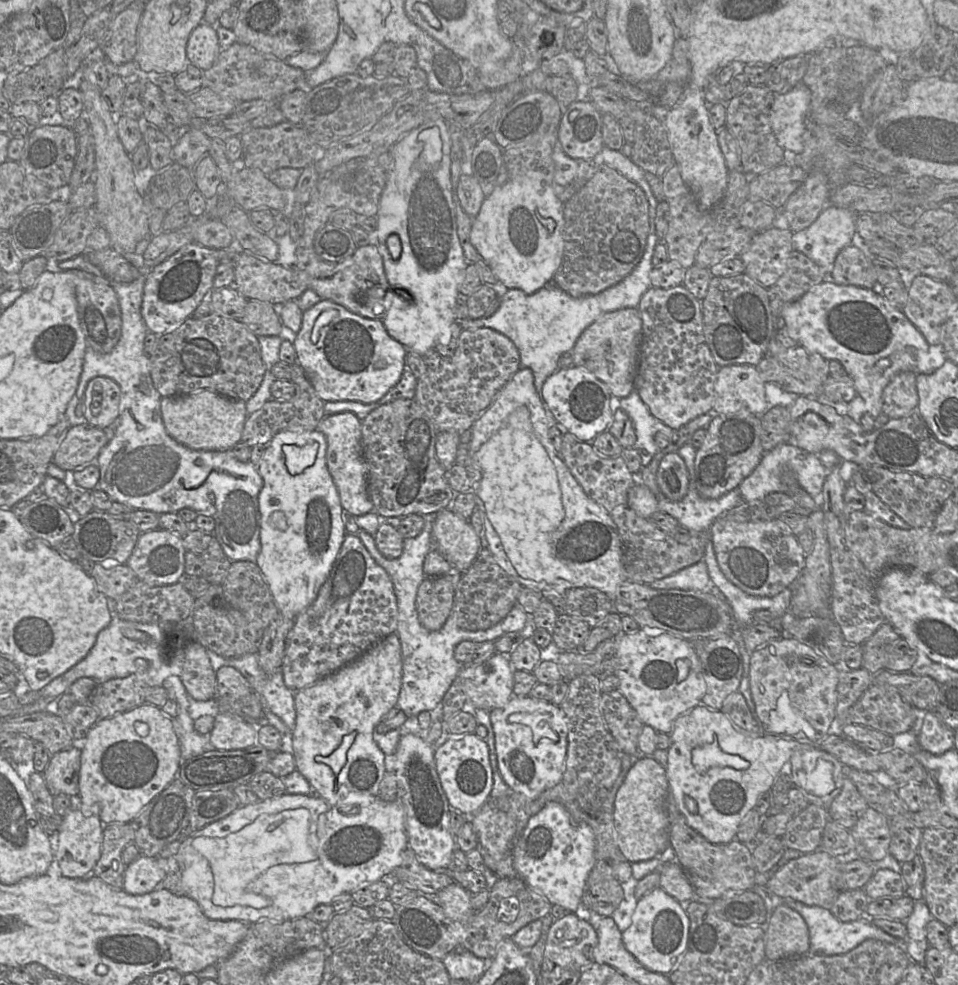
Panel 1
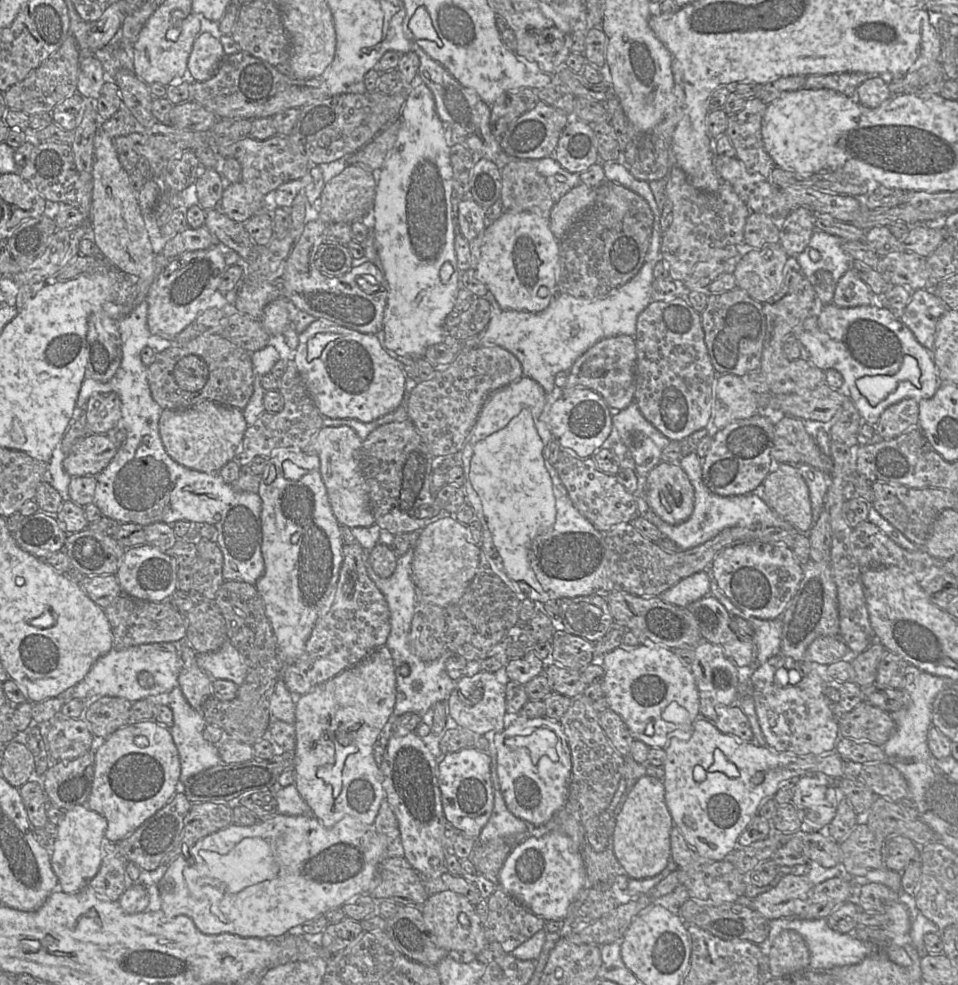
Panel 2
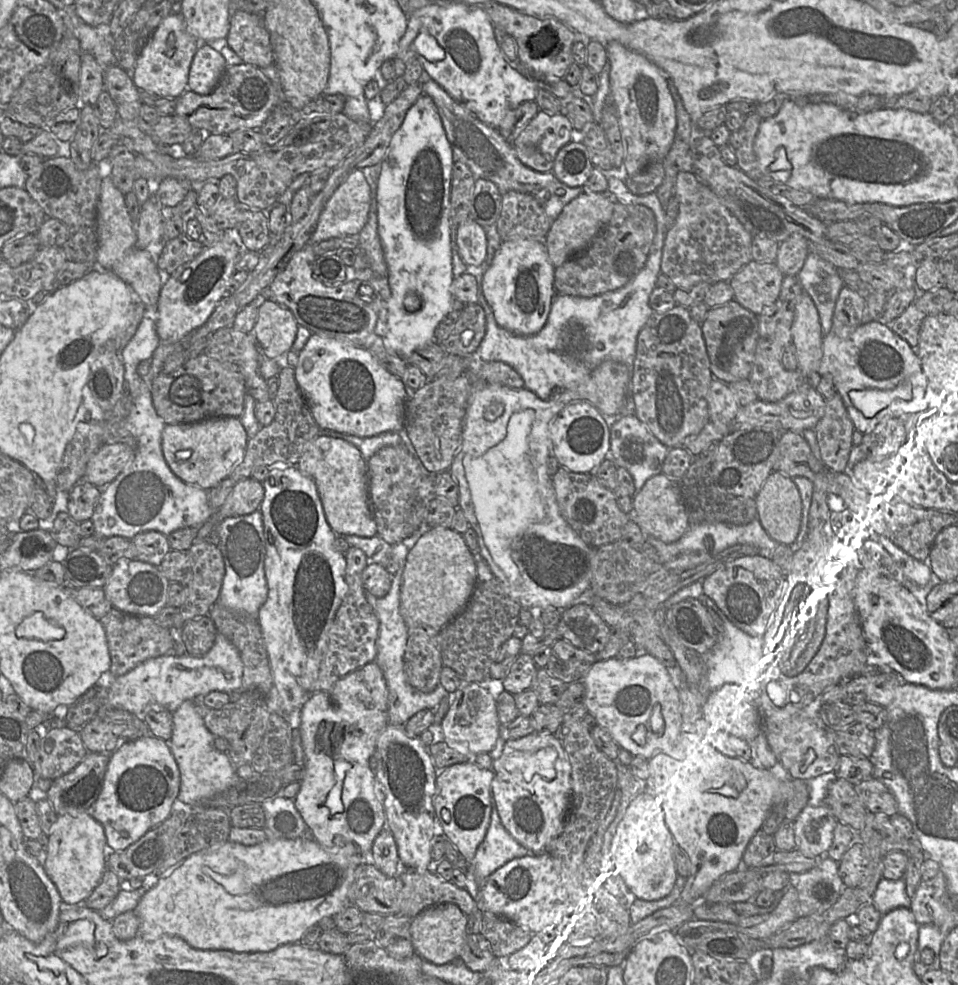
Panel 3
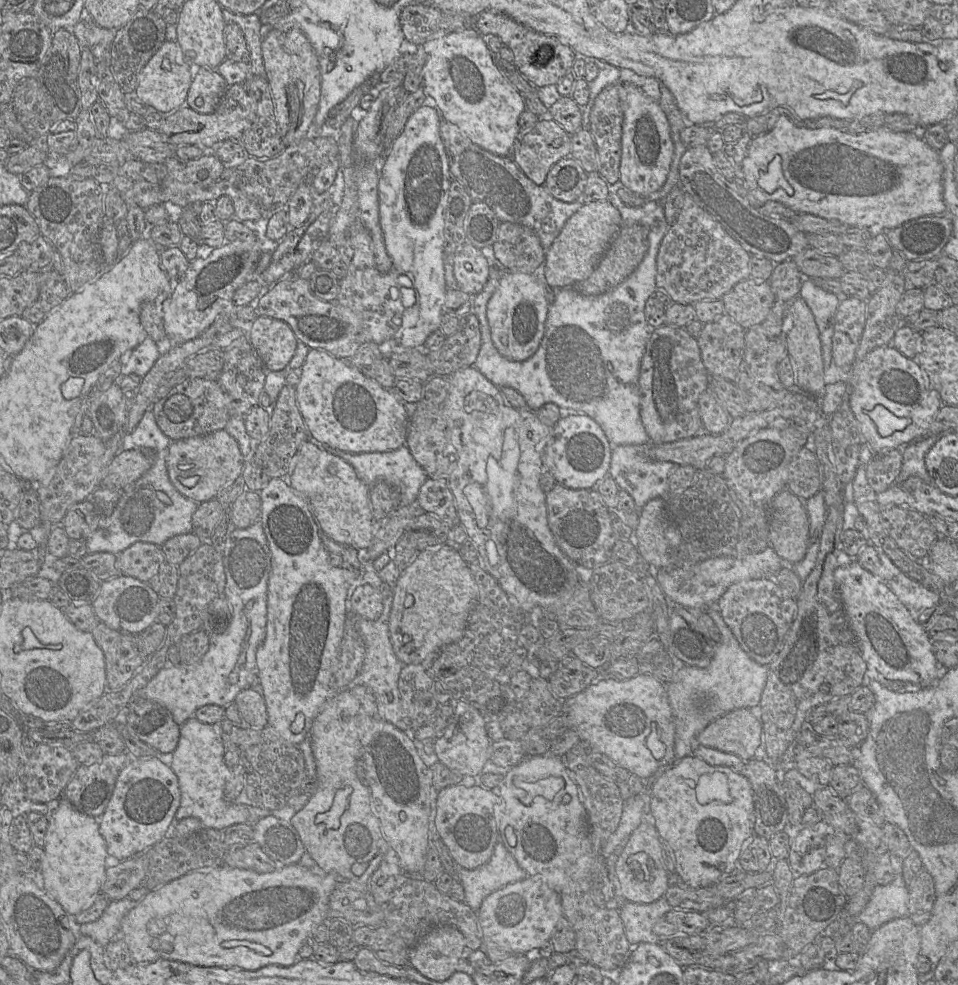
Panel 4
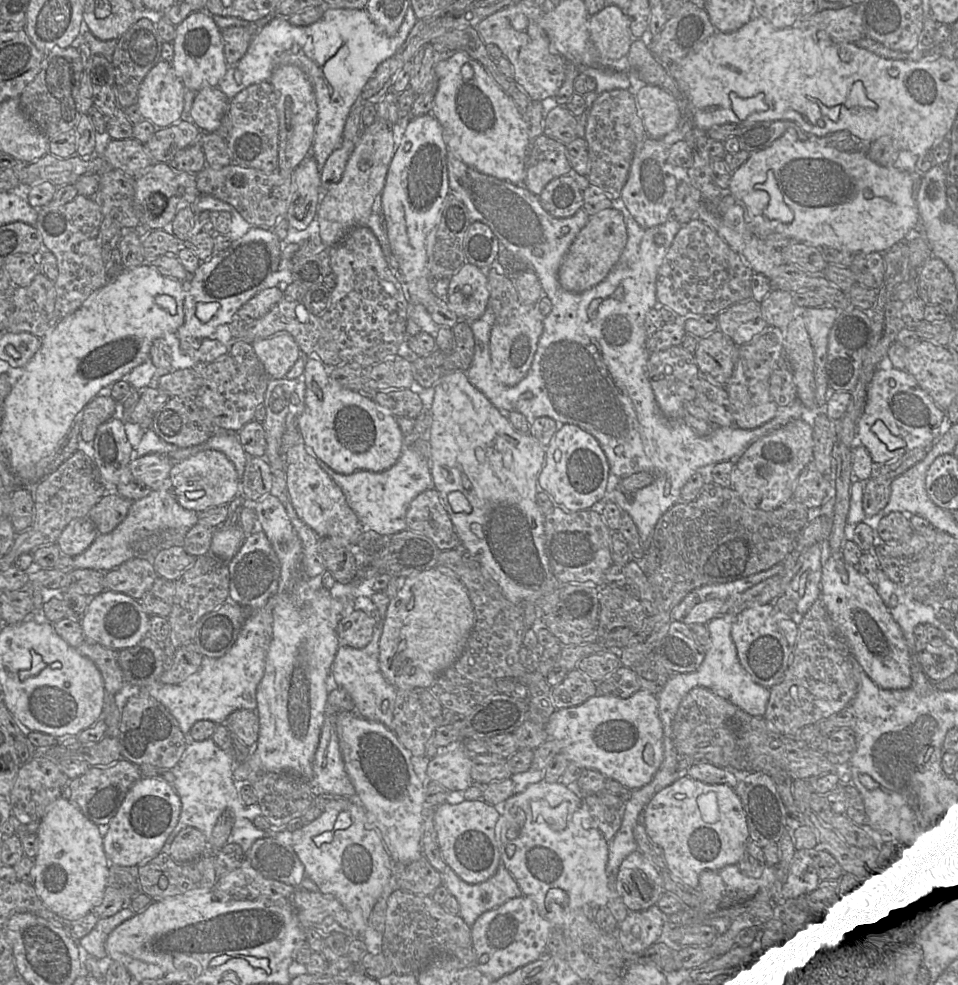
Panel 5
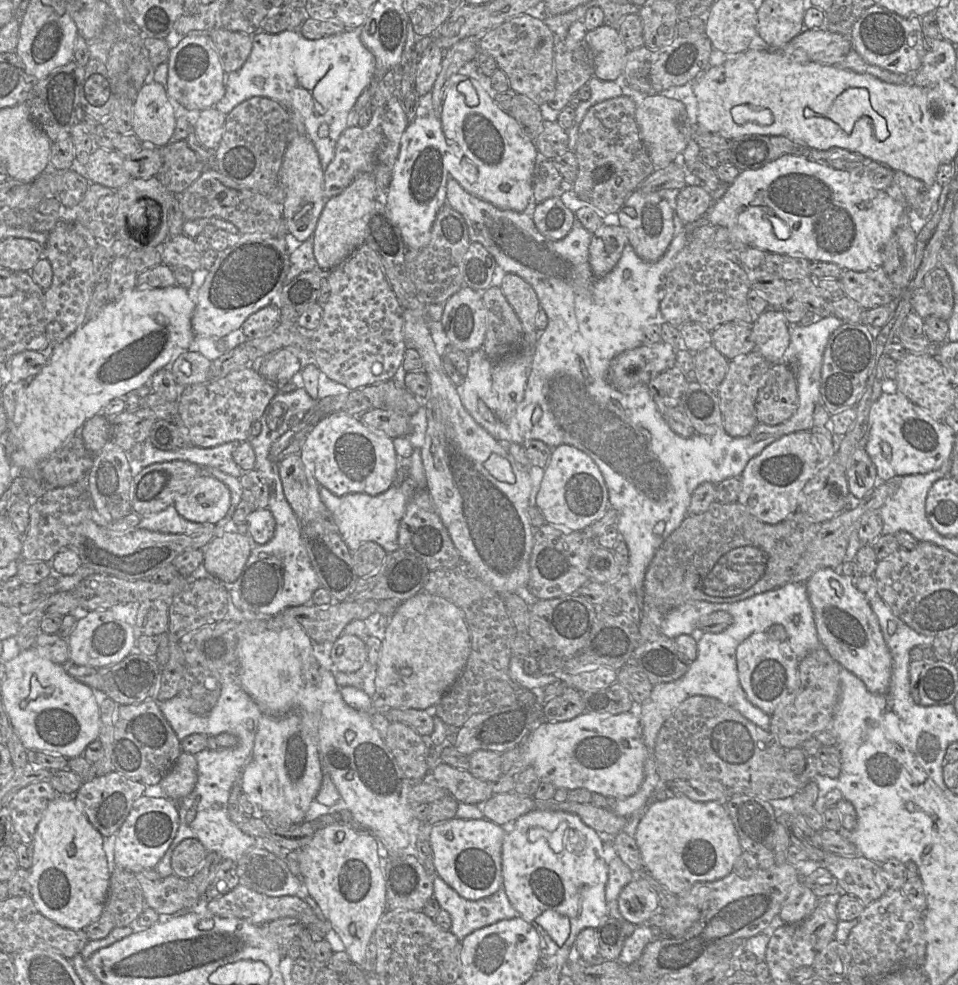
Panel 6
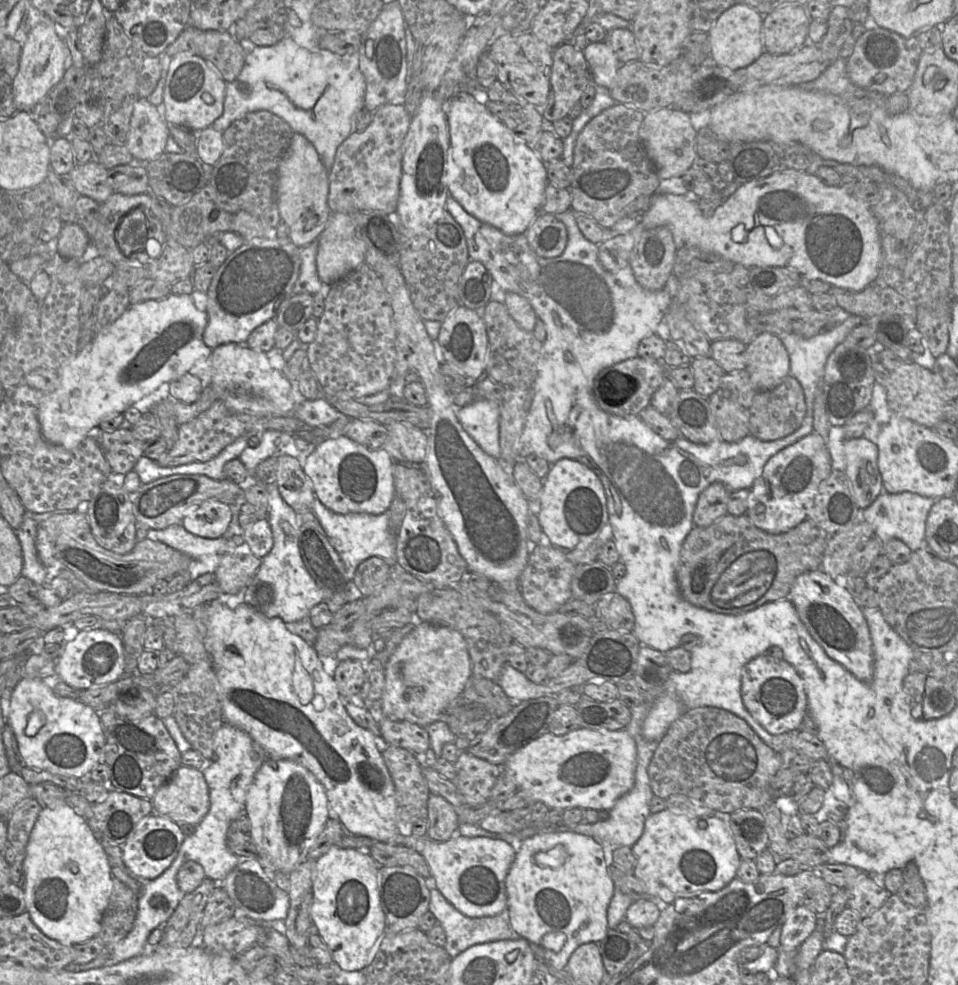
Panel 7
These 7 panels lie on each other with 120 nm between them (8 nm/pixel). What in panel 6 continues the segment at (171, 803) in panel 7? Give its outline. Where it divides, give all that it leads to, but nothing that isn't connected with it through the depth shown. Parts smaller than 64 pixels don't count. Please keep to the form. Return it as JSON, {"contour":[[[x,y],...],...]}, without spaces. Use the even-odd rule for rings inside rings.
{"contour":[[[183,751],[159,784],[164,797],[177,803],[192,792],[197,782],[197,776],[195,756]]]}

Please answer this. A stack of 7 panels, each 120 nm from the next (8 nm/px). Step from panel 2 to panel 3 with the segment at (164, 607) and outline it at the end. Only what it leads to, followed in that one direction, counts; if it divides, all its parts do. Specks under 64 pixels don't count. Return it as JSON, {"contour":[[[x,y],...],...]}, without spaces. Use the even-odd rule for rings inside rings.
{"contour":[[[112,607],[97,619],[106,633],[111,658],[109,670],[114,677],[126,674],[149,658],[168,654],[174,645],[172,630],[158,625],[154,617],[128,614]]]}

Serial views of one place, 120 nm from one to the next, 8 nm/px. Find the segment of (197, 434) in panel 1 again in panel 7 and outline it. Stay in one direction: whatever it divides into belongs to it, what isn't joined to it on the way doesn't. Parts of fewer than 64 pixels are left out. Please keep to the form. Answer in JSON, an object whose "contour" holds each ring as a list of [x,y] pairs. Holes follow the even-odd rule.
{"contour":[[[211,498],[186,513],[184,528],[199,537],[219,538],[227,531],[232,516],[231,507]]]}

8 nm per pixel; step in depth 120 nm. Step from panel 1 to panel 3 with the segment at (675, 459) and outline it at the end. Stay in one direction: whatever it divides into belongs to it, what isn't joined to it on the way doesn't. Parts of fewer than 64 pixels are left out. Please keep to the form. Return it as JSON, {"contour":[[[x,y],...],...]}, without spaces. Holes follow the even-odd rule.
{"contour":[[[663,473],[651,477],[641,491],[634,496],[631,519],[647,535],[664,543],[682,538],[691,527],[691,520],[680,492],[680,484],[673,482]]]}

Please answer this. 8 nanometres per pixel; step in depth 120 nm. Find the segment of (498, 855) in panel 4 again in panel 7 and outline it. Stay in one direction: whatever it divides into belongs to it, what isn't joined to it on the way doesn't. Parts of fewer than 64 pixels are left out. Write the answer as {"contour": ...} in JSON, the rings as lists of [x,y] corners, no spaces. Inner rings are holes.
{"contour":[[[436,887],[430,890],[429,911],[445,931],[444,947],[452,959],[473,945],[512,939],[516,936],[510,924],[508,909],[495,916],[470,918],[458,911]]]}

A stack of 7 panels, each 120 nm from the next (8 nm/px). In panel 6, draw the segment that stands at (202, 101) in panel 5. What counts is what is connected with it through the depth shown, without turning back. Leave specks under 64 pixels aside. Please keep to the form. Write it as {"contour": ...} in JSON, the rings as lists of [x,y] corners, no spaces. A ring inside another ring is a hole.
{"contour":[[[212,107],[199,112],[194,125],[196,136],[203,147],[216,151],[225,130],[227,115]]]}

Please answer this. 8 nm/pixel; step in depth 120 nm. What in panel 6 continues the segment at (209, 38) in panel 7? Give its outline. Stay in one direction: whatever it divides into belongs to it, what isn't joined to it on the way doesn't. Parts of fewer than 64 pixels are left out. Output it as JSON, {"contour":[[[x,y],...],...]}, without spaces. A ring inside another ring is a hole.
{"contour":[[[217,27],[208,33],[226,74],[240,69],[252,48],[252,35]]]}

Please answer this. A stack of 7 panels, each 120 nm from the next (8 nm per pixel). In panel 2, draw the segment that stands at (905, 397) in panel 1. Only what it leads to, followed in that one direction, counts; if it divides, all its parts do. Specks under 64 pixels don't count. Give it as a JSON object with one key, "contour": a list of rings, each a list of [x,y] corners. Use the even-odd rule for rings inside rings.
{"contour":[[[905,398],[887,407],[875,426],[874,436],[861,443],[874,444],[882,440],[893,439],[909,429],[918,426],[919,403],[912,398]]]}

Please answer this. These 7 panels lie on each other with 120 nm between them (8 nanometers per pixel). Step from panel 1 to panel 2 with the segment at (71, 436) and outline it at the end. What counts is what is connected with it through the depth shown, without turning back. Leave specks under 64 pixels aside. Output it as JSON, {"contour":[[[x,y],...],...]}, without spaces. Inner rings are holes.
{"contour":[[[87,434],[75,442],[63,461],[63,468],[72,477],[96,477],[110,463],[117,450],[108,435]]]}

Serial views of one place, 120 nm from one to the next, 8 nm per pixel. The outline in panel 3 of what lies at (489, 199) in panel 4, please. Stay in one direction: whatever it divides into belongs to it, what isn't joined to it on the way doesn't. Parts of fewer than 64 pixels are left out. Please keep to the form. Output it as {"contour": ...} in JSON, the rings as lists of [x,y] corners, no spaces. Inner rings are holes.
{"contour":[[[424,70],[418,83],[422,84],[423,92],[434,101],[452,149],[453,162],[466,164],[475,179],[482,178],[493,182],[502,195],[511,190],[532,195],[552,221],[571,200],[583,192],[583,187],[569,187],[561,183],[552,171],[538,172],[525,166],[517,158],[511,143],[507,142],[497,129],[479,120],[462,103],[454,100]]]}

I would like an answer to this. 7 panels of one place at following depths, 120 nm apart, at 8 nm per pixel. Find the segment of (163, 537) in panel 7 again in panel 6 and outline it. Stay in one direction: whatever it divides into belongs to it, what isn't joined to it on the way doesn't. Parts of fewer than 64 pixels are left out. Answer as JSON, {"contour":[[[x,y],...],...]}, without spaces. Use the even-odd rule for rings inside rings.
{"contour":[[[170,505],[160,512],[142,516],[139,523],[140,528],[171,534],[188,534],[201,526],[201,523],[183,518],[174,505]]]}

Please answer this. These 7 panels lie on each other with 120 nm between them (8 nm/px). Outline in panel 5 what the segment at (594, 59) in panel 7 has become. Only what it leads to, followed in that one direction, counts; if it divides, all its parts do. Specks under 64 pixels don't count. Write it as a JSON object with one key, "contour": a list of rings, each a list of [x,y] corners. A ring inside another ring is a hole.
{"contour":[[[605,5],[598,13],[588,16],[588,31],[604,67],[627,57],[633,36],[627,15],[615,5]]]}

